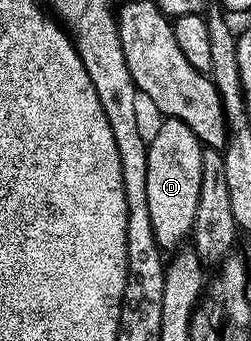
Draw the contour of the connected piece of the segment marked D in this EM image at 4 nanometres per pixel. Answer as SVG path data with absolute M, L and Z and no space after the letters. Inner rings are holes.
M166 117L163 125L149 138L148 151L148 219L152 219L152 235L156 235L158 248L163 251L174 251L183 244L182 241L191 236L196 219L196 203L200 203L200 163L202 162L203 144L198 136L188 127L188 123L180 123L180 119Z

